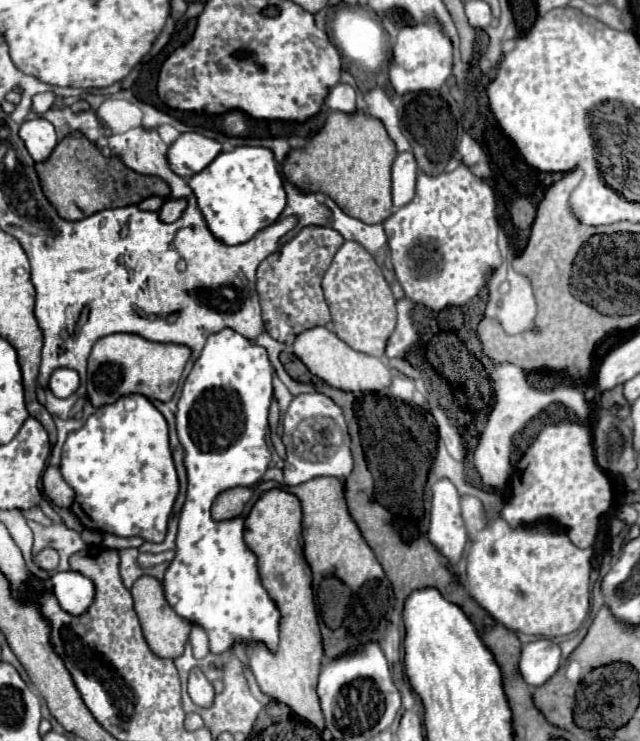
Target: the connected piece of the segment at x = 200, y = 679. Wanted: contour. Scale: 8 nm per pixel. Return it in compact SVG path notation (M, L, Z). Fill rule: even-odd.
M199 667L191 669L189 673L189 695L193 703L199 707L209 707L213 703L213 697L215 697L213 685L207 681L207 677Z

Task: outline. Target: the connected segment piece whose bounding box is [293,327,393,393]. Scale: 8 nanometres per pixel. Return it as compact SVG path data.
M313 327L313 329L303 331L293 343L293 353L305 363L305 367L313 375L317 375L319 379L323 379L325 383L329 383L335 389L343 389L343 391L351 391L351 393L381 391L381 389L389 387L391 379L393 379L387 363L383 363L379 357L351 349L345 341L341 341L327 327Z

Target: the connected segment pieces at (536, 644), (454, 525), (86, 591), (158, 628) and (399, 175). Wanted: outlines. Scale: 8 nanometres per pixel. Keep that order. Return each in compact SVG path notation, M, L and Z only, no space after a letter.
M537 639L521 649L519 671L527 685L543 685L561 665L561 649L551 639Z
M447 479L433 483L431 543L443 557L447 557L449 565L459 563L467 545L467 529L459 509L459 493Z
M77 571L55 573L51 583L61 609L71 615L83 615L93 601L93 583Z
M143 575L133 583L131 589L133 601L135 601L135 611L139 615L139 621L143 625L143 637L147 637L147 645L151 645L151 651L157 657L167 657L167 659L175 659L183 653L183 647L187 643L189 631L191 631L191 623L181 619L171 605L167 605L165 597L163 597L163 585L161 581L157 581L155 577Z
M411 151L399 153L393 161L393 205L399 209L407 205L415 195L417 161Z

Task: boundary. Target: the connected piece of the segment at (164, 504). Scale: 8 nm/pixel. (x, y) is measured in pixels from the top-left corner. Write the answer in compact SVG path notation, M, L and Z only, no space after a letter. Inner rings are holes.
M133 393L121 397L113 405L99 407L79 431L67 437L61 455L61 473L65 481L75 489L71 511L81 515L81 523L87 529L95 529L99 533L115 533L121 537L139 535L153 543L165 539L167 521L179 491L179 481L171 459L167 421L147 397Z

